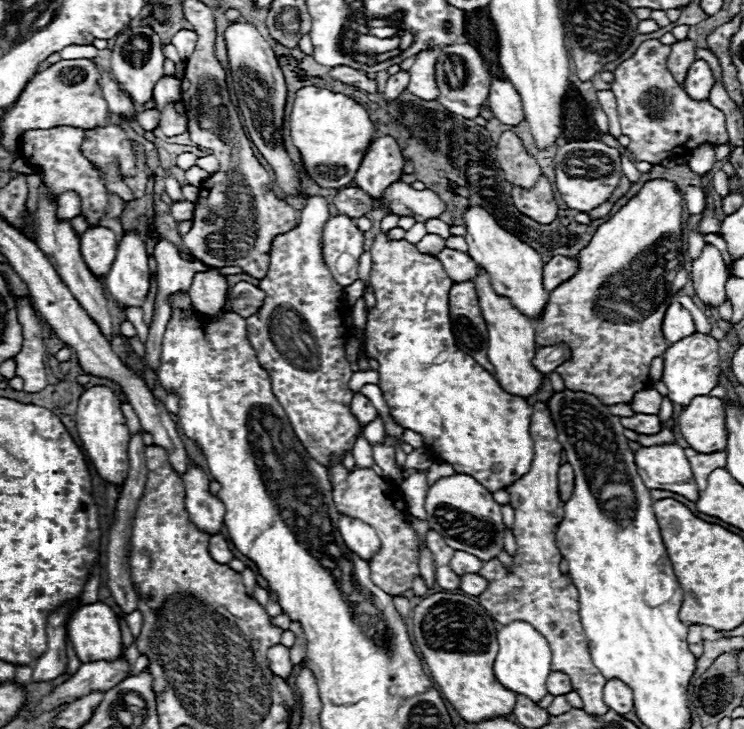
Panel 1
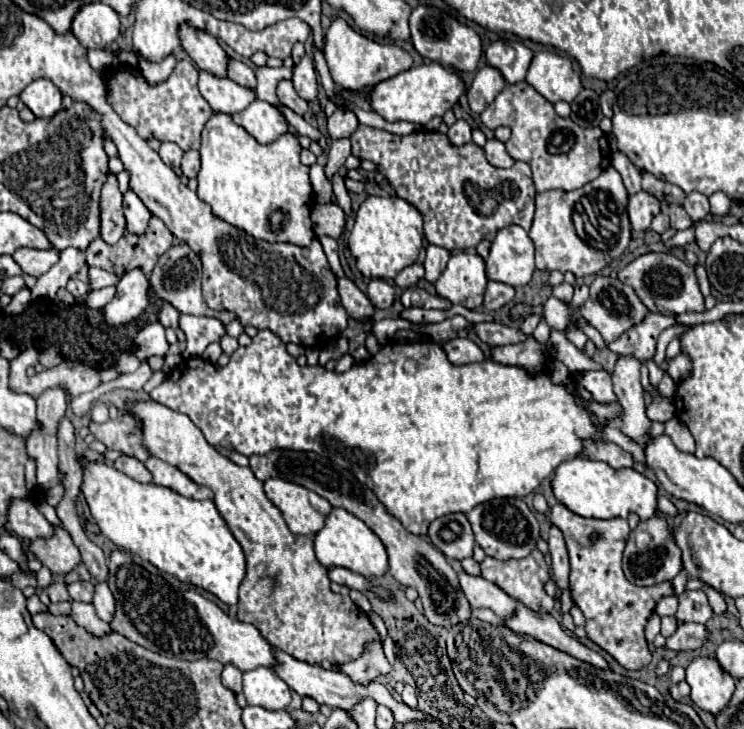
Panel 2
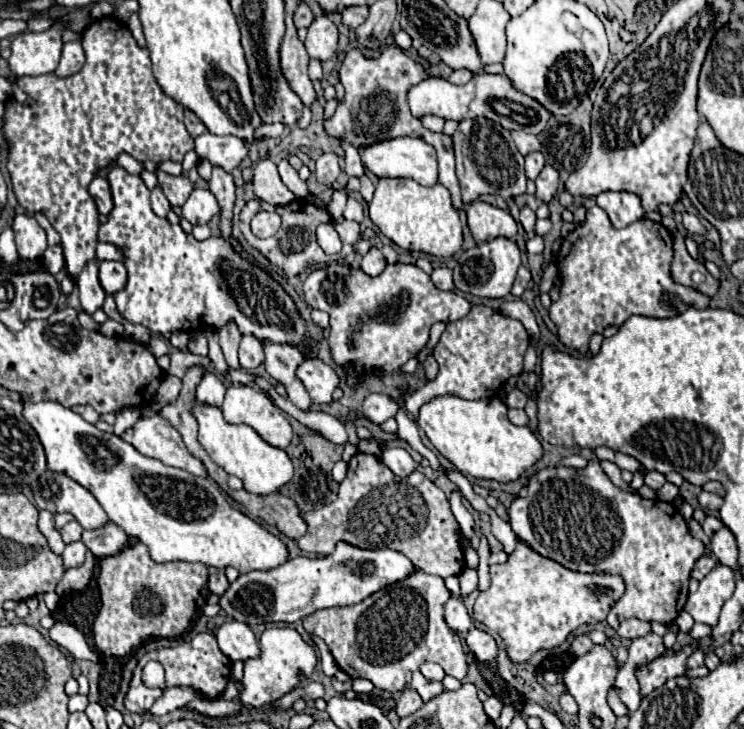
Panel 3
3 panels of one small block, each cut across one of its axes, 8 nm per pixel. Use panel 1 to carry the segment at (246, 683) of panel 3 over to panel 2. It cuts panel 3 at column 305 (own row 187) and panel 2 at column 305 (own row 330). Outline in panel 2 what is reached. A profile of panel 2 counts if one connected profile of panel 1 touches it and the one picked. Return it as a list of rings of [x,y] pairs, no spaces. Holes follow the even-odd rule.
[[[134,400],[126,402],[124,410],[136,420],[140,420],[142,426],[142,440],[144,448],[148,450],[150,456],[160,458],[162,462],[168,462],[182,470],[190,480],[196,484],[208,486],[214,492],[214,504],[222,518],[226,520],[228,528],[232,530],[234,538],[242,546],[246,554],[246,578],[240,586],[240,602],[238,602],[238,620],[254,624],[260,634],[278,650],[294,656],[296,660],[308,662],[308,664],[320,664],[322,660],[328,660],[330,664],[346,664],[348,660],[356,660],[360,652],[364,652],[364,644],[368,640],[376,640],[378,632],[372,626],[370,618],[350,600],[350,596],[334,594],[330,590],[330,580],[326,576],[326,568],[316,560],[314,554],[314,544],[312,536],[302,536],[302,534],[292,534],[290,528],[286,526],[282,512],[268,500],[264,494],[262,482],[252,474],[250,468],[242,468],[234,464],[230,458],[220,454],[214,446],[210,446],[200,432],[196,424],[182,412],[170,410],[168,406],[154,402],[154,400]]]

